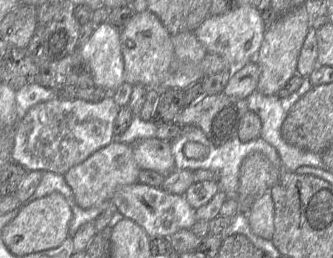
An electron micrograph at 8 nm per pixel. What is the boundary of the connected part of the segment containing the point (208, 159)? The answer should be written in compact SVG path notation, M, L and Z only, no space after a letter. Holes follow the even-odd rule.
M192 127L177 138L171 139L171 150L175 161L175 170L190 169L195 171L197 169L204 169L213 171L218 175L218 184L222 190L229 197L237 197L239 171L240 165L244 158L252 152L261 152L269 161L277 168L283 169L281 159L277 150L261 137L249 142L242 142L238 137L232 138L221 146L214 145L198 127ZM188 142L197 142L202 144L207 149L205 157L200 159L188 158L184 154L184 146Z

